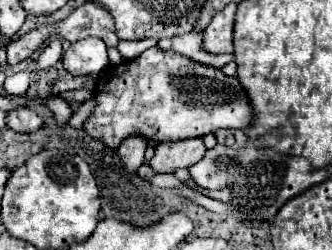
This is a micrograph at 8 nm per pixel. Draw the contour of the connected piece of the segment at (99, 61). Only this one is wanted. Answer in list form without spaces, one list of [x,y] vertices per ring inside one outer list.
[[[86,37],[72,43],[62,57],[64,69],[72,75],[88,75],[100,73],[108,67],[108,53],[106,45],[98,37]]]

